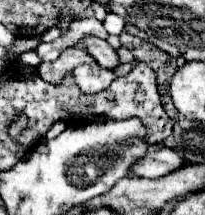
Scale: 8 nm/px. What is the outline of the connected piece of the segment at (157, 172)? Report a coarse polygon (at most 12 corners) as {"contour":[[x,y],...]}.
{"contour":[[150,148],[130,172],[160,178],[182,164],[172,148]]}

